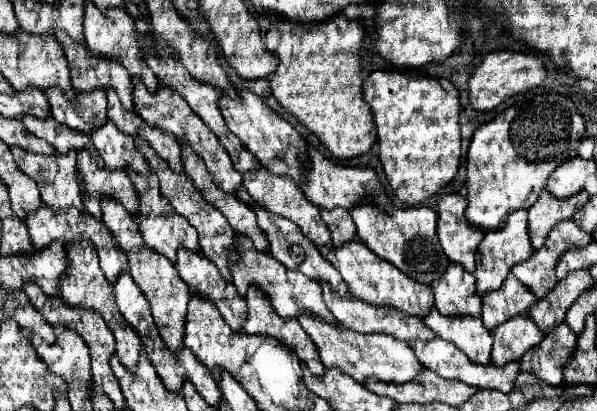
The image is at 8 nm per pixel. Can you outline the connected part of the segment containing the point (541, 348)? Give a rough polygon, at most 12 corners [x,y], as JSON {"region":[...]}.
{"region":[[567,324],[519,360],[521,370],[551,386],[563,382],[575,354]]}

